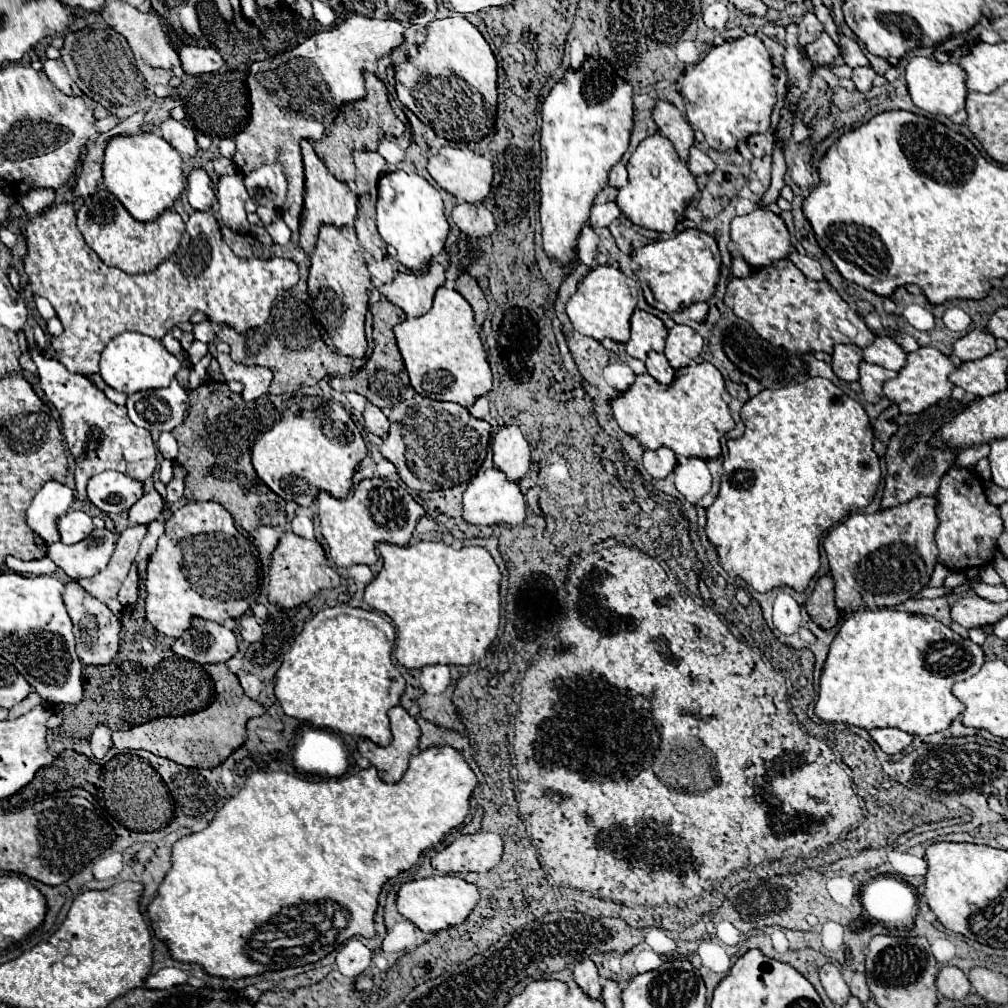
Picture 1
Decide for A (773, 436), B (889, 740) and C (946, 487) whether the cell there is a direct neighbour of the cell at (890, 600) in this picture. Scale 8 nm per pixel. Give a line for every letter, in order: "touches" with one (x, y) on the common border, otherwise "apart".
A: touches (841, 520)
B: apart
C: touches (935, 529)

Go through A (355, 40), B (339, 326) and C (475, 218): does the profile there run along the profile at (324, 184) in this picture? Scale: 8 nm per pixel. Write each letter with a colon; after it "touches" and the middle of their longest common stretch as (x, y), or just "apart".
A: touches (305, 181)
B: touches (318, 233)
C: apart

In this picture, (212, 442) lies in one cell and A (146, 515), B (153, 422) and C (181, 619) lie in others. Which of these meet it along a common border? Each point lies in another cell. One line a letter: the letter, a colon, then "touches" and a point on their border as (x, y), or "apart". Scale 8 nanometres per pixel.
A: apart
B: touches (186, 415)
C: touches (221, 505)

